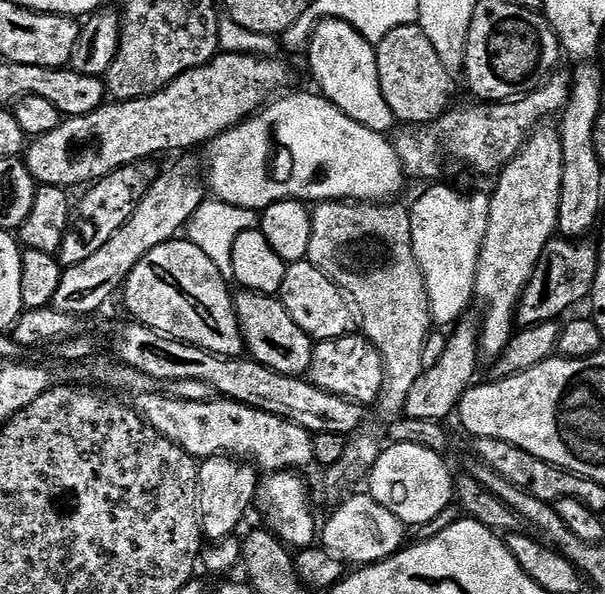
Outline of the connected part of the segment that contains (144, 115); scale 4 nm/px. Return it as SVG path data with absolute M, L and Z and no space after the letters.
M217 53L216 57L206 64L182 72L182 76L178 76L150 96L129 102L112 100L86 116L65 117L60 126L54 128L54 132L33 137L27 143L22 161L28 167L30 176L39 185L84 188L118 168L135 166L138 162L155 159L155 154L164 154L167 150L192 150L200 145L203 147L245 118L252 117L269 101L270 96L289 89L288 66L284 62L279 62L280 60L276 56L262 58L259 54Z

